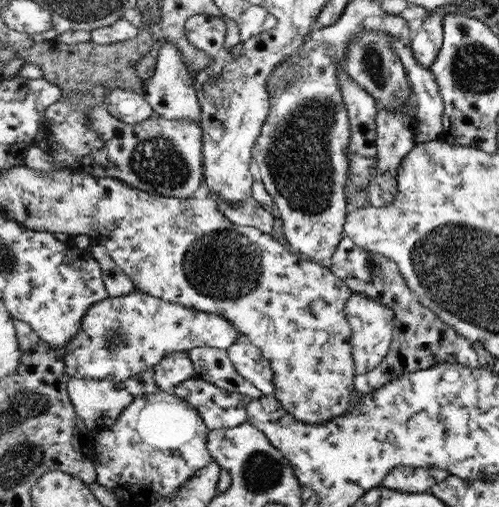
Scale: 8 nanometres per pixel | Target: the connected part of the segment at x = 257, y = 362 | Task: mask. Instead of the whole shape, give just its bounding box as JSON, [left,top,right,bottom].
[225,337,275,394]

